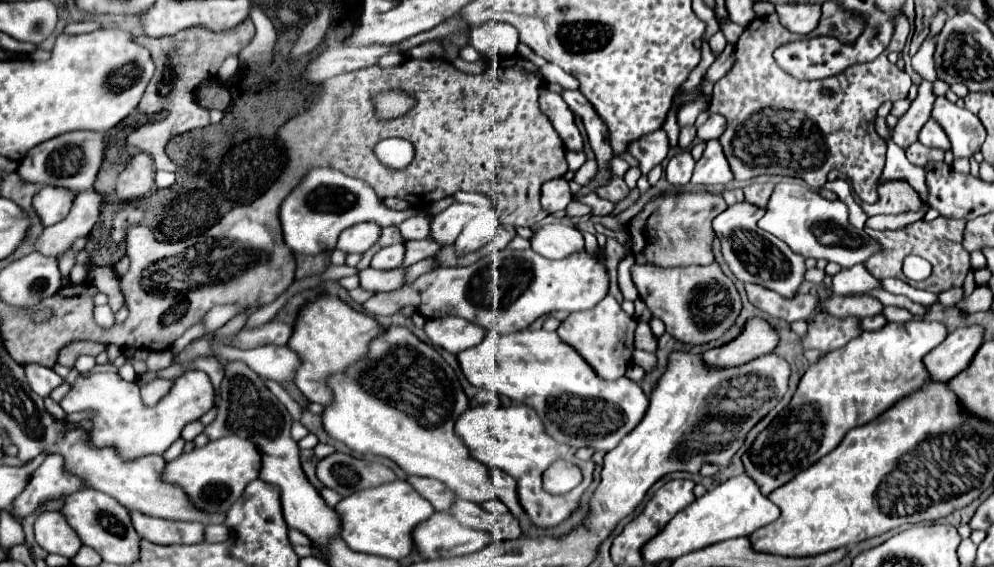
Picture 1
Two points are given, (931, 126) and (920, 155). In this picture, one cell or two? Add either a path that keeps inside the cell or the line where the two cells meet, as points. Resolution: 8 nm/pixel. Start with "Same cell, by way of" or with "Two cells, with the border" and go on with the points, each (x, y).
Two cells, with the border (918, 141), (922, 143), (922, 145), (925, 145), (926, 147), (938, 148), (945, 152)

